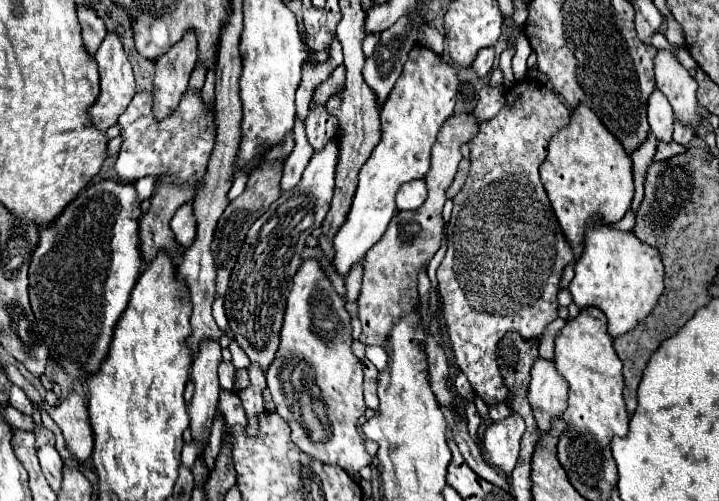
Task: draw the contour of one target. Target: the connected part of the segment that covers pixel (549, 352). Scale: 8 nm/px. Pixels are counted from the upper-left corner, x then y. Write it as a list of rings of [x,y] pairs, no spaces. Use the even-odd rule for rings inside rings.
[[[555,319],[553,323],[549,323],[545,335],[541,337],[539,341],[539,357],[541,359],[547,359],[547,361],[553,361],[553,343],[555,343],[555,337],[557,337],[557,331],[561,331],[565,327],[565,319]]]

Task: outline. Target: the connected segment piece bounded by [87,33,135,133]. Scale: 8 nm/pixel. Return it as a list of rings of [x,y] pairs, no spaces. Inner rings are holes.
[[[107,33],[105,41],[101,43],[99,51],[95,53],[95,61],[99,65],[99,79],[101,79],[101,93],[97,97],[97,103],[93,103],[89,107],[89,117],[93,121],[95,127],[99,127],[101,133],[105,133],[111,125],[117,125],[119,115],[127,109],[127,103],[133,99],[135,95],[135,81],[133,81],[133,71],[131,71],[131,63],[121,47],[121,41],[115,33]]]

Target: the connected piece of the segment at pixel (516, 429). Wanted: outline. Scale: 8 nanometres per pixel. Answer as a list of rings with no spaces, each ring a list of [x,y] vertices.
[[[515,411],[507,419],[489,425],[481,437],[485,461],[505,473],[511,473],[519,459],[519,441],[523,433],[525,421]]]

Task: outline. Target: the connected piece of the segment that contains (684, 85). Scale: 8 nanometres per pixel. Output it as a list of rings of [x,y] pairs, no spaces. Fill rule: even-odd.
[[[659,51],[655,57],[657,89],[669,99],[675,119],[693,131],[699,131],[703,117],[697,103],[697,81],[669,51]]]

